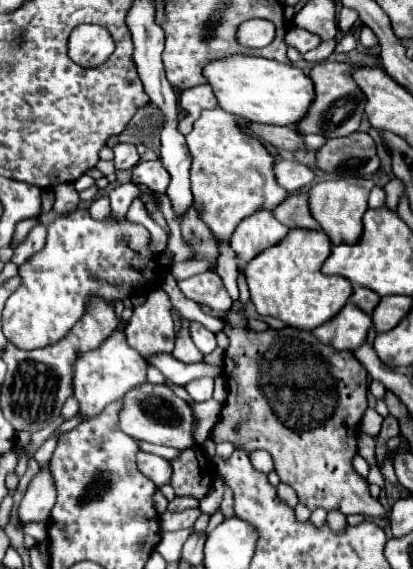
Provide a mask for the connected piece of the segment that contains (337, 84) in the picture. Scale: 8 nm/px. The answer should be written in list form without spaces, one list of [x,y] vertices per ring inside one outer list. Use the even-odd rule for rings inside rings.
[[[324,61],[324,63],[318,63],[310,71],[310,79],[314,81],[314,87],[316,87],[316,99],[314,99],[308,115],[298,123],[300,133],[304,133],[304,135],[320,133],[326,139],[332,139],[332,137],[344,137],[344,135],[358,131],[366,103],[364,103],[364,95],[362,95],[360,87],[352,79],[352,71],[356,71],[356,67],[362,67],[362,65]]]

